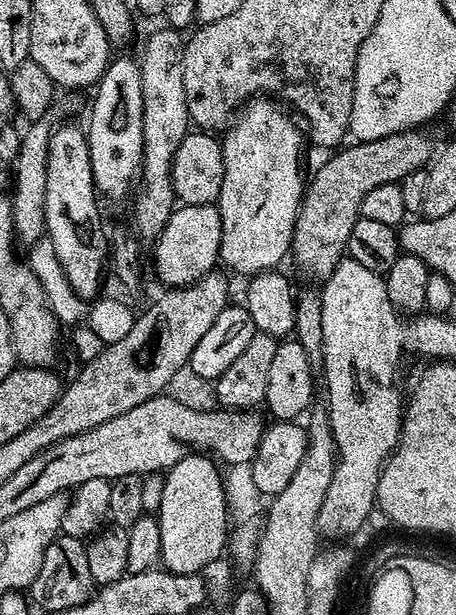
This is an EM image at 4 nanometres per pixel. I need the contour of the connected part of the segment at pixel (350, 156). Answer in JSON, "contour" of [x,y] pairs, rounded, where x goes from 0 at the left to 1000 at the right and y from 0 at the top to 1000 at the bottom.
{"contour":[[[930,210],[868,213],[836,226],[803,226],[774,234],[774,239],[757,237],[721,250],[728,254],[695,275],[658,325],[640,374],[636,421],[675,454],[717,457],[757,420],[768,372],[776,372],[789,354],[794,320],[803,320],[811,307],[829,307],[829,301],[875,299],[899,281],[932,276],[952,257],[947,226]]]}

